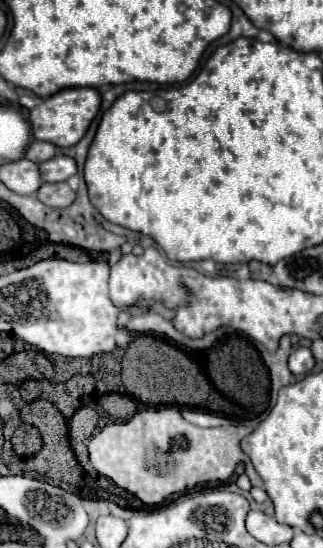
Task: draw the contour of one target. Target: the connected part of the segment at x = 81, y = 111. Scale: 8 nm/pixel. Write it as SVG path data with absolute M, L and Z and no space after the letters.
M66 88L46 98L42 104L30 110L30 124L32 124L32 132L36 140L52 142L60 148L78 144L80 138L86 134L90 122L98 114L100 102L102 102L102 96L96 88Z

